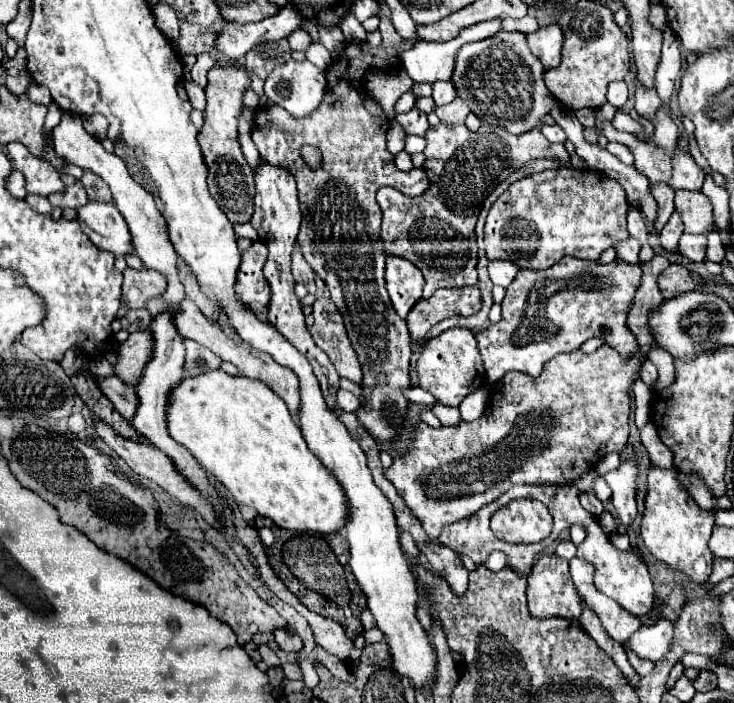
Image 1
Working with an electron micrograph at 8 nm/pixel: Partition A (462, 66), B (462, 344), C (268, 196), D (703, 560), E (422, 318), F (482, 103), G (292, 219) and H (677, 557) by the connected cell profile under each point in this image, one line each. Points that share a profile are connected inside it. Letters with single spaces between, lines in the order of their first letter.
A F
B
C G
D H
E

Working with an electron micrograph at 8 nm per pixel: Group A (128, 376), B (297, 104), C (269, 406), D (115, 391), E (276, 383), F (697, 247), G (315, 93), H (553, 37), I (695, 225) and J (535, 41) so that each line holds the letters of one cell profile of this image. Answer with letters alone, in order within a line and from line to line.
A
B G
C
D
E
F
H J
I

